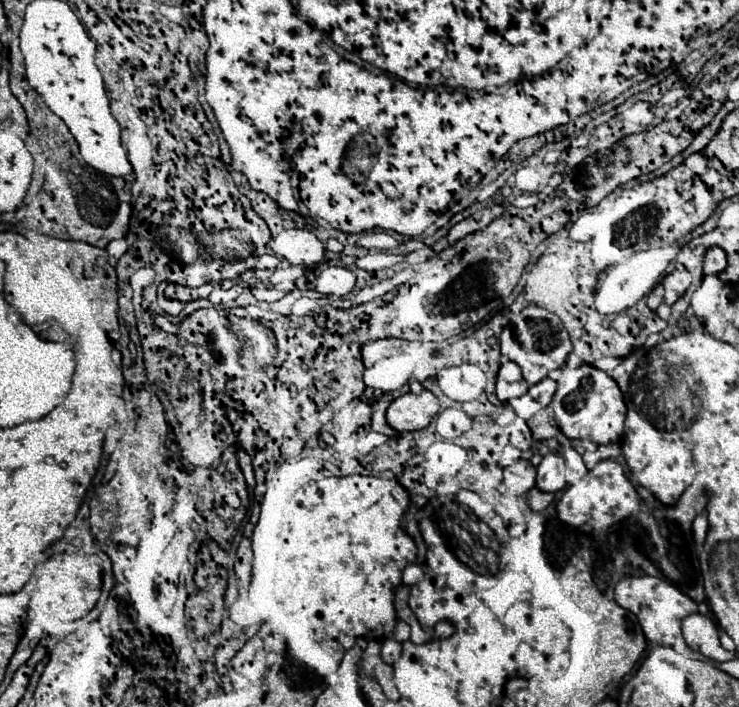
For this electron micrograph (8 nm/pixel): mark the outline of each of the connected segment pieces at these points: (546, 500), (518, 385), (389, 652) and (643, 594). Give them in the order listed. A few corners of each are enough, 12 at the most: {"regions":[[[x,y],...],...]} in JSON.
{"regions":[[[536,488],[528,492],[528,504],[534,512],[546,510],[554,494]],[[504,362],[496,378],[502,402],[526,394],[530,384],[514,362]],[[388,638],[382,644],[384,664],[400,658],[400,642]],[[656,576],[622,578],[614,596],[650,642],[672,646],[696,602]]]}

